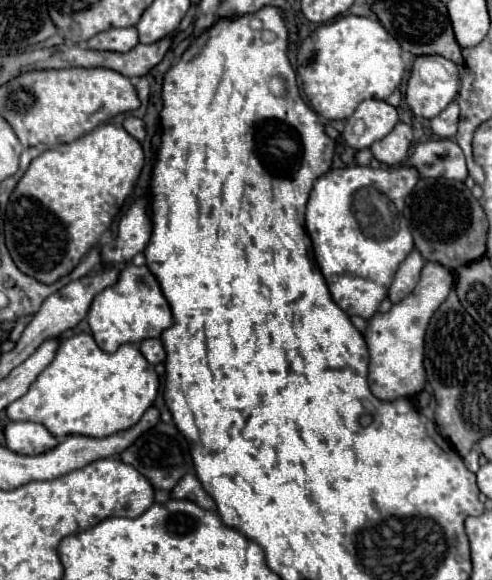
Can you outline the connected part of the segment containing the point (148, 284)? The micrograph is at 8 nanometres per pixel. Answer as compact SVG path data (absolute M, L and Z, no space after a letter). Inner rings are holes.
M127 264L127 268L123 268L119 274L117 284L105 288L95 296L87 314L87 322L93 338L97 340L97 346L103 352L111 354L121 344L139 344L147 338L159 338L161 332L173 324L173 316L159 288L159 282L149 272L149 268Z

